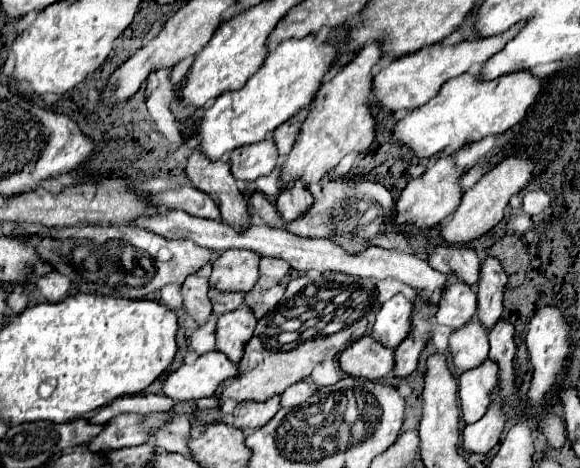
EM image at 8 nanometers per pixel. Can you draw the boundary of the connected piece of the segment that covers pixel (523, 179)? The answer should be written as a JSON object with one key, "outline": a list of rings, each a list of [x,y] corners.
{"outline":[[[509,156],[507,160],[503,160],[503,164],[497,164],[491,172],[487,172],[469,192],[465,192],[459,208],[451,214],[451,218],[443,222],[441,232],[439,232],[443,242],[447,242],[449,246],[471,244],[473,240],[487,234],[493,226],[497,226],[503,218],[503,210],[509,204],[509,198],[517,194],[519,190],[523,190],[533,178],[533,166],[535,166],[533,160]]]}

